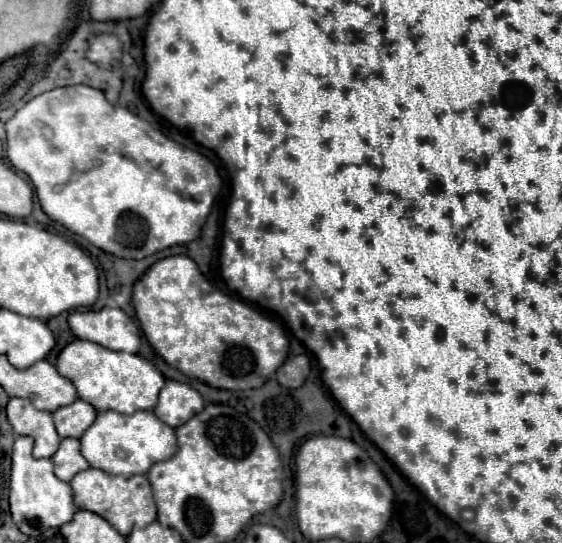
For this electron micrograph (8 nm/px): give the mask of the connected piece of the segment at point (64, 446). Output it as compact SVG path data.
M64 438L60 442L60 448L52 456L52 462L56 476L64 482L70 482L78 472L90 468L86 458L80 454L80 440L72 440L72 438Z

